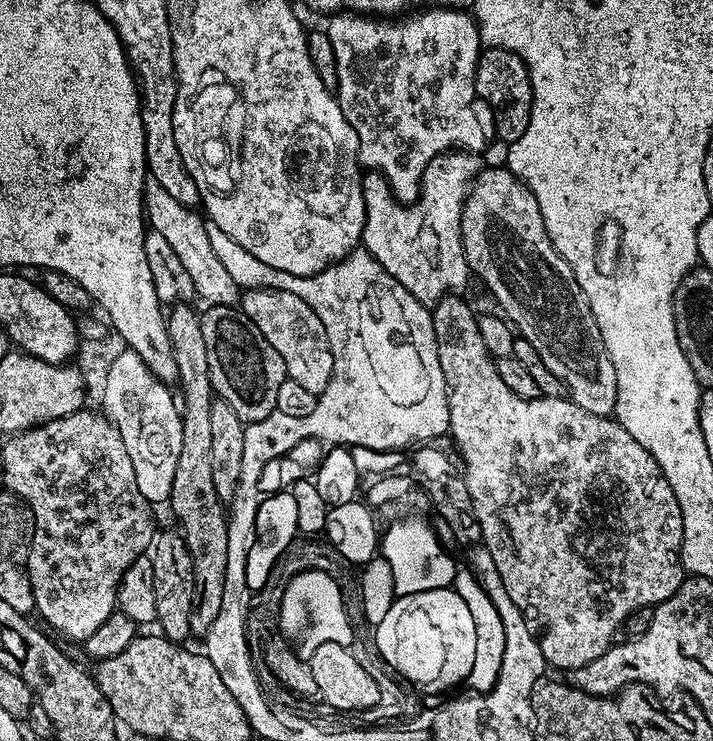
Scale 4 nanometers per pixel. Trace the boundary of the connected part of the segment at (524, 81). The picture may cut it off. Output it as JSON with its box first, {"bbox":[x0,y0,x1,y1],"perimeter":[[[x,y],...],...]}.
{"bbox":[476,48,532,145],"perimeter":[[[484,48],[476,64],[476,95],[482,101],[483,107],[485,104],[492,111],[491,131],[493,128],[497,138],[504,140],[505,145],[512,144],[522,138],[522,134],[526,134],[532,109],[532,83],[522,57],[510,50]]]}

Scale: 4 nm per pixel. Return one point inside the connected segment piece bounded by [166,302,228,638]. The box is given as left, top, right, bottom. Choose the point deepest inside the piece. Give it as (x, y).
(201, 519)

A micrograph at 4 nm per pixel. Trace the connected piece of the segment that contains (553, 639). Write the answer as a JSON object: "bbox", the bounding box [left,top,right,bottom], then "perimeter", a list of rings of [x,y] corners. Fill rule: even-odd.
{"bbox":[431,294,686,670],"perimeter":[[[449,294],[437,302],[431,309],[432,325],[436,331],[438,346],[438,362],[442,366],[442,374],[448,387],[448,405],[450,406],[450,422],[448,432],[460,451],[464,481],[470,490],[470,498],[474,506],[474,514],[480,523],[480,535],[483,547],[490,550],[490,558],[494,558],[494,566],[498,566],[498,574],[502,574],[502,586],[506,586],[506,594],[510,594],[510,602],[518,606],[522,618],[526,618],[526,626],[530,626],[530,634],[540,642],[540,654],[556,668],[567,670],[586,666],[594,662],[606,649],[614,643],[612,635],[621,631],[625,618],[639,608],[652,608],[670,598],[678,590],[680,583],[686,578],[684,568],[680,565],[680,543],[682,542],[682,510],[678,506],[678,498],[674,498],[674,490],[670,490],[670,482],[662,474],[658,462],[612,416],[599,416],[582,410],[574,401],[567,398],[559,400],[549,396],[541,396],[539,400],[518,398],[502,382],[496,369],[496,361],[487,352],[486,345],[479,333],[477,313],[472,313],[470,305],[460,294]]]}

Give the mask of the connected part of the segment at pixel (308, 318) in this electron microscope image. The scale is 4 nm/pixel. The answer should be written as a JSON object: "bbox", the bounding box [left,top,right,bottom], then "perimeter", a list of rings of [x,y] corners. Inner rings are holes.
{"bbox":[238,288,334,396],"perimeter":[[[249,288],[241,295],[238,307],[246,318],[254,322],[254,326],[258,326],[258,330],[262,330],[262,338],[278,350],[288,371],[287,379],[298,382],[305,390],[310,390],[310,394],[321,396],[334,370],[334,354],[330,350],[322,318],[318,318],[302,298],[286,294],[286,290]]]}

